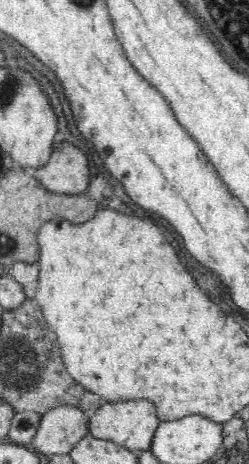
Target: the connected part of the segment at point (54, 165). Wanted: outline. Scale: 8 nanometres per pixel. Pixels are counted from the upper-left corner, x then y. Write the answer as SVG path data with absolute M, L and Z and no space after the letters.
M56 143L50 160L36 169L38 178L48 192L63 193L71 200L90 185L90 165L86 153L72 143Z

